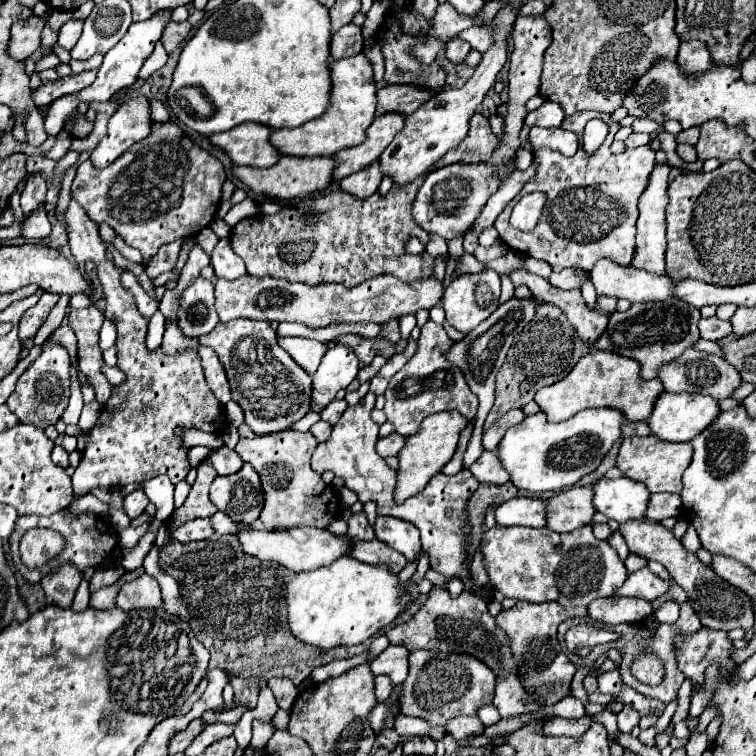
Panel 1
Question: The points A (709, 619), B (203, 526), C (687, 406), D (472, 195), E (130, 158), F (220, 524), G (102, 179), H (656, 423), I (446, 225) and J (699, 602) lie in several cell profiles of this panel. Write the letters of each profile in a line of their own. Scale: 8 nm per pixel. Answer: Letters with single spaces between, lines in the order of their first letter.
A J
B
C H
D I
E G
F

